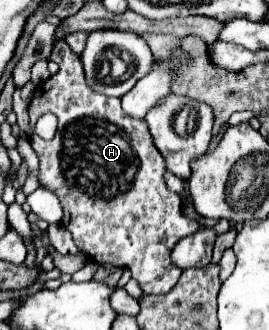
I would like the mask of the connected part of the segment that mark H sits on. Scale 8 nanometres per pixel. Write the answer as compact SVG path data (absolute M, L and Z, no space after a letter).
M64 40L54 44L50 60L56 62L60 70L36 88L28 106L30 128L34 128L36 120L46 112L52 112L58 118L58 130L52 140L42 140L36 134L30 138L30 144L40 160L40 184L56 192L62 200L62 224L72 232L74 244L80 250L86 250L92 260L130 268L132 278L140 284L144 294L170 292L182 274L182 270L170 262L170 250L180 238L196 232L198 224L182 214L180 196L168 190L164 182L164 158L152 142L146 120L126 116L120 108L120 98L96 94L84 80L78 54L74 54Z

